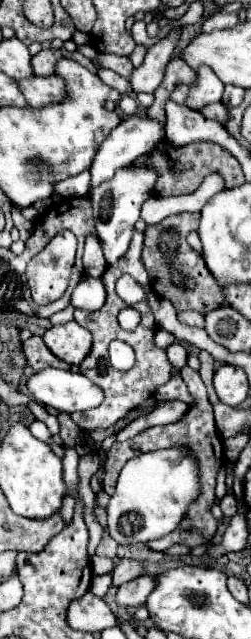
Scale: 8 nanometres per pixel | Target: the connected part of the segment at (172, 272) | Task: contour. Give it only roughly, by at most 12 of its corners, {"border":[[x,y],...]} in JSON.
{"border":[[199,213],[147,225],[143,265],[177,311],[211,311],[225,295],[187,243]]}

